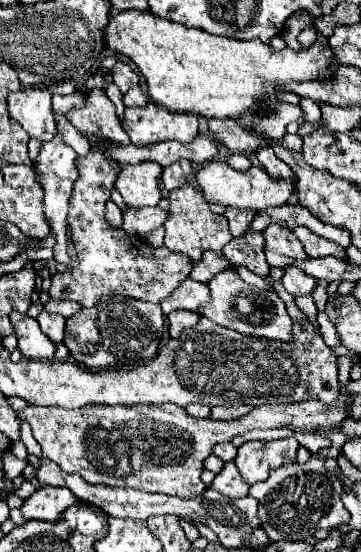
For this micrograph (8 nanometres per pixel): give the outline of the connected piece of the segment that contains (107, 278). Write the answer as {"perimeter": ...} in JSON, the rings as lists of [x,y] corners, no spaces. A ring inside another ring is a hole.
{"perimeter":[[[91,150],[87,156],[77,156],[79,178],[73,186],[69,200],[67,222],[71,228],[71,240],[77,250],[79,266],[53,276],[49,296],[55,300],[75,300],[81,306],[95,306],[101,296],[125,296],[143,302],[159,304],[167,298],[191,272],[193,264],[185,254],[171,252],[167,246],[153,248],[143,238],[131,236],[121,228],[109,226],[105,220],[105,204],[111,198],[113,184],[119,174],[119,164]]]}

